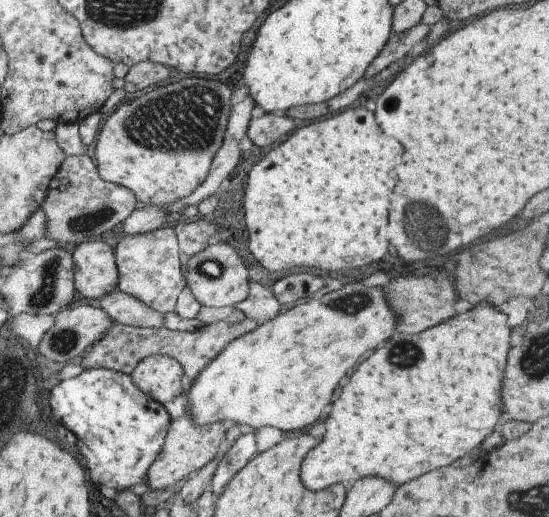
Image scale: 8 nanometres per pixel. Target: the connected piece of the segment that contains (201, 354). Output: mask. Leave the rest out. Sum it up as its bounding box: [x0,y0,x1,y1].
[80,318,256,389]

